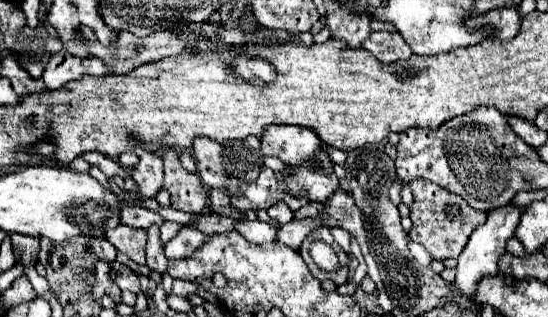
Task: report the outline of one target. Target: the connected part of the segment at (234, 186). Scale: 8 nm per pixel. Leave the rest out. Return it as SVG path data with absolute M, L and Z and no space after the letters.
M200 137L194 141L194 157L198 161L198 173L206 185L226 189L230 195L240 191L244 179L230 179L230 175L226 175L226 169L222 167L222 145Z

